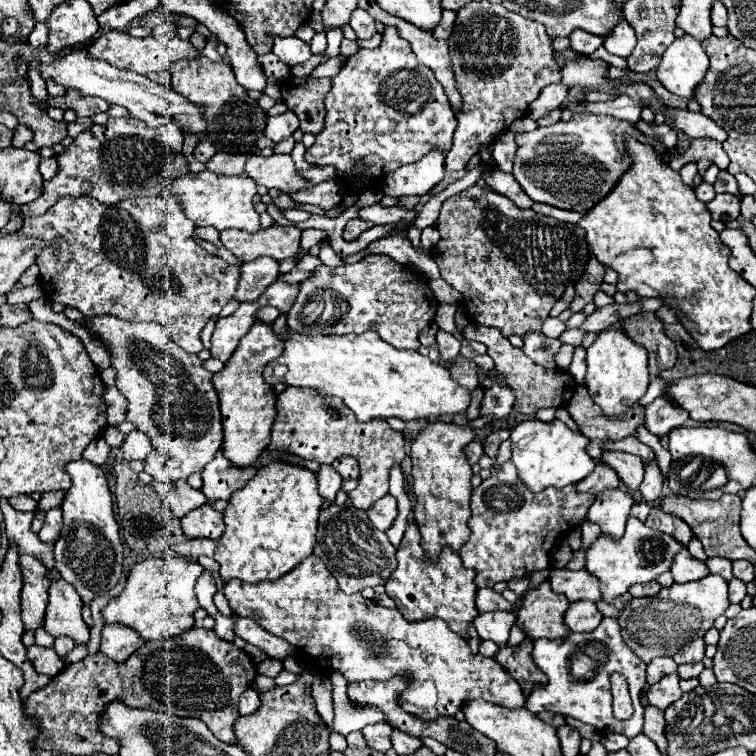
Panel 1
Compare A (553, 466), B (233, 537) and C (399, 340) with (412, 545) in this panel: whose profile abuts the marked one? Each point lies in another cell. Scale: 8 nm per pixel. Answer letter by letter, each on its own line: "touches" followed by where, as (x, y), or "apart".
A: apart
B: apart
C: apart

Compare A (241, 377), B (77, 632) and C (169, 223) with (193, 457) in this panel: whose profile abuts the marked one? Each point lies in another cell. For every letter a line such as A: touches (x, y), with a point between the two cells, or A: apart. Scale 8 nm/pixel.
A: touches (219, 410)
B: apart
C: touches (145, 322)

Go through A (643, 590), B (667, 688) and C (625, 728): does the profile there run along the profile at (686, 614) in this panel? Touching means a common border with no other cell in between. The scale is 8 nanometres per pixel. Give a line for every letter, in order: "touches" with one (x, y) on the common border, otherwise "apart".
A: touches (648, 596)
B: apart
C: touches (627, 644)

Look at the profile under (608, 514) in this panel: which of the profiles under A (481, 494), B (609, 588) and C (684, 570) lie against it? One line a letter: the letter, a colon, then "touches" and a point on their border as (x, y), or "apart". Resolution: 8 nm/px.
A: touches (589, 507)
B: touches (623, 530)
C: apart

